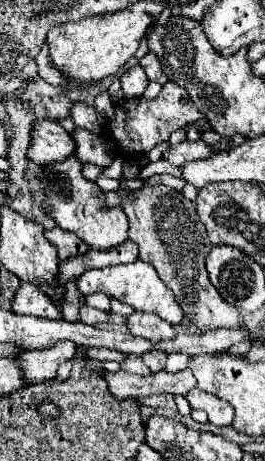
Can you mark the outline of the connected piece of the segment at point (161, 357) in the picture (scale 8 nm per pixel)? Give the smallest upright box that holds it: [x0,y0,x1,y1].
[143,352,167,372]

